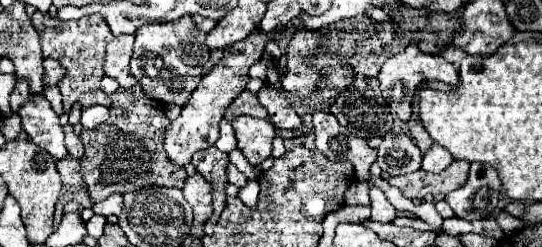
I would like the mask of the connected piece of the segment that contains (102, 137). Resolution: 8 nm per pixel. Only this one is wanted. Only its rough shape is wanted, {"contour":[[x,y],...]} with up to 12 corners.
{"contour":[[140,84],[84,128],[92,204],[144,186],[182,188],[164,152],[170,120]]}

